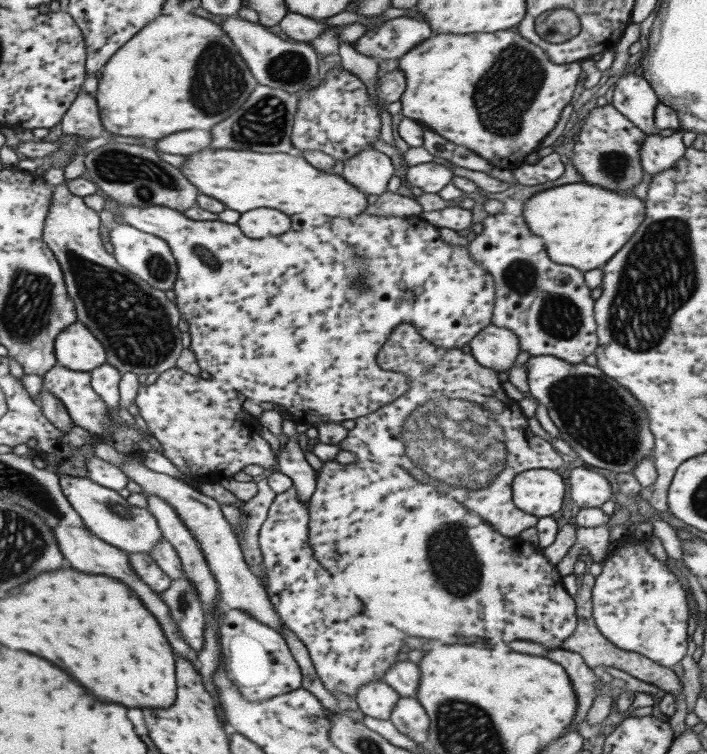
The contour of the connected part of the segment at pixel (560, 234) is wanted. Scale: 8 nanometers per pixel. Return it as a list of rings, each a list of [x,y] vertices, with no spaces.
[[[585,182],[547,188],[537,196],[533,194],[521,208],[529,231],[543,238],[549,259],[581,272],[605,264],[637,230],[643,212],[644,201],[630,192],[619,193]]]

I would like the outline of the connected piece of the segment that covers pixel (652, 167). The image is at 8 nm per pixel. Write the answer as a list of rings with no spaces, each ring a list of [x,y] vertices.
[[[674,131],[669,136],[645,135],[639,145],[639,163],[642,171],[649,176],[675,165],[683,155],[685,146],[681,143],[682,131]]]

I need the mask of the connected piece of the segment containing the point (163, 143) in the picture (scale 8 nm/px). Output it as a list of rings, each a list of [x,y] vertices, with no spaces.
[[[187,130],[187,132],[175,132],[171,136],[164,136],[157,142],[152,142],[155,150],[163,154],[191,156],[197,150],[205,149],[209,146],[209,132],[201,130]]]

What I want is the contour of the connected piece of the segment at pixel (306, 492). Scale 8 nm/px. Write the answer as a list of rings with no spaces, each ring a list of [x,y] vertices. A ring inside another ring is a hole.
[[[289,440],[285,446],[278,450],[276,456],[278,469],[291,479],[300,502],[307,506],[315,486],[315,472],[303,457],[303,450],[297,448],[295,440]]]

